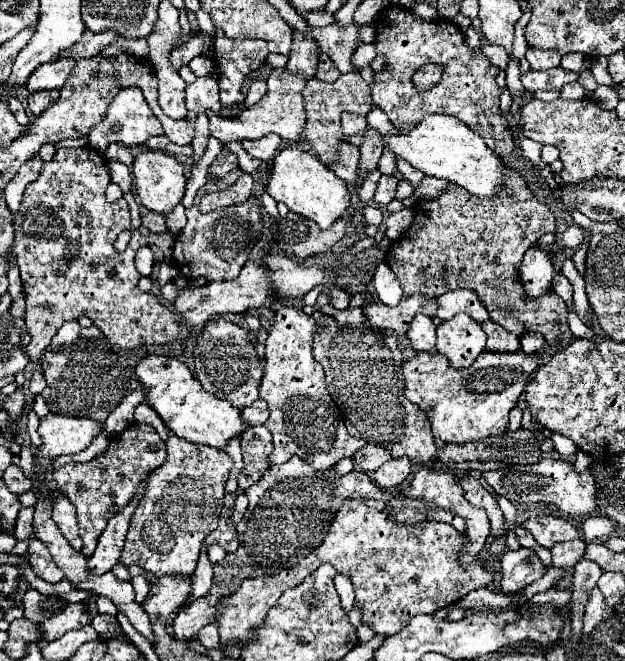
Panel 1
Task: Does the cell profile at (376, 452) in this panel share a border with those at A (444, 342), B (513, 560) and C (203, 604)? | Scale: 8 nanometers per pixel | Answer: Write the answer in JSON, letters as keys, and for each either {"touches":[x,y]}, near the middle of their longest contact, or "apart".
{"A":"apart","B":"apart","C":{"touches":[362,471]}}

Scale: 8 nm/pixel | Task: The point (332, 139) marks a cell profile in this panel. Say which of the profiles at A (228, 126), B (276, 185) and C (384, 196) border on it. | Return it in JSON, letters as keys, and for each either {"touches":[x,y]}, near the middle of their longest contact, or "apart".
{"A":{"touches":[305,111]},"B":{"touches":[320,159]},"C":"apart"}

